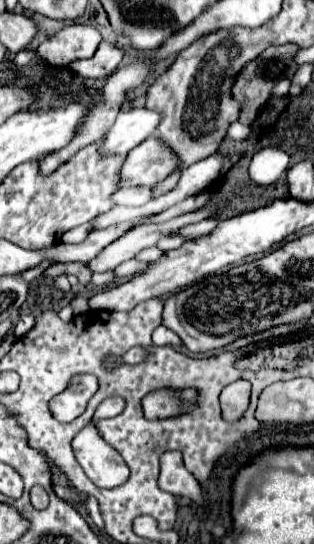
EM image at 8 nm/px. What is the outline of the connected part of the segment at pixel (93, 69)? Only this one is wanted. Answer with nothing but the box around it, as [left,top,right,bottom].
[73,41,123,79]

